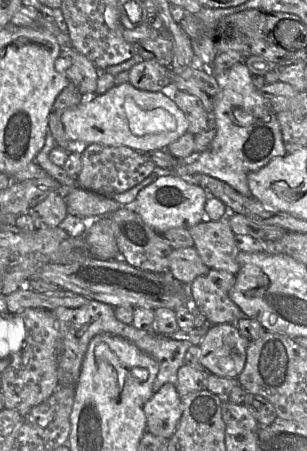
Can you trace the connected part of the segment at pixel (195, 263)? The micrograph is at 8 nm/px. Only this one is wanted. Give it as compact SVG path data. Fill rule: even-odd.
M194 247L174 248L169 258L168 271L185 285L209 271Z

